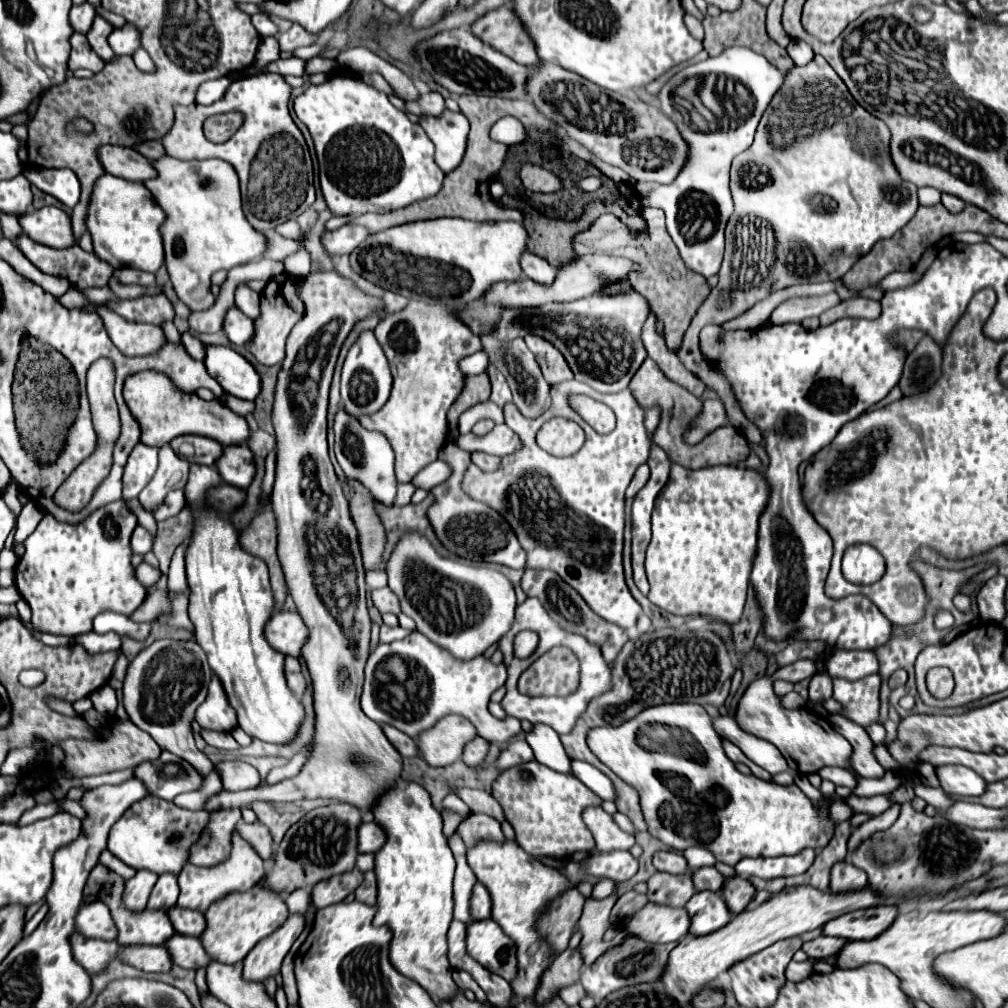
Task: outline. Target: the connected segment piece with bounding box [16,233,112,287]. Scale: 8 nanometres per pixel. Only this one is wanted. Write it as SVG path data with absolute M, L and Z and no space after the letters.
M24 233L16 237L16 245L42 273L66 277L74 287L104 287L112 275L108 263L100 263L94 253L86 253L78 245L52 249L32 241Z

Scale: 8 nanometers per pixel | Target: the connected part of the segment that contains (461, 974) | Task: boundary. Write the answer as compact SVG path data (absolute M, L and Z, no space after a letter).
M454 971L454 983L458 985L458 989L470 989L470 991L478 989L478 983L466 971Z

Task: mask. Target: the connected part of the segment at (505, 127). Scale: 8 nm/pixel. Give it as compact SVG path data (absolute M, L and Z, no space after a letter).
M512 116L499 119L493 125L490 136L495 141L505 143L507 146L513 146L516 143L526 141L524 139L524 125L518 119L512 119Z

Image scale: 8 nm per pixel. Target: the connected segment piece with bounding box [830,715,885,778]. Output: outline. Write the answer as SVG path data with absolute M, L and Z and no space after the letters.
M832 715L830 723L854 747L854 753L850 757L850 767L856 769L856 773L865 778L882 777L885 770L873 755L874 743L870 741L870 737L868 737L868 733L864 731L864 728L852 723L850 719L840 717L840 715Z

